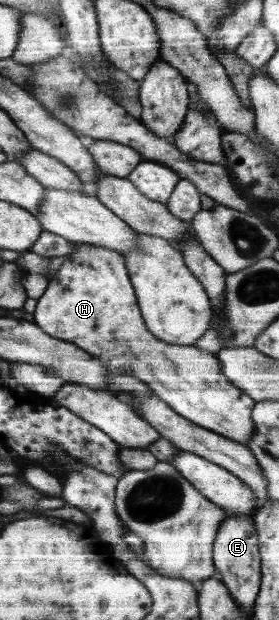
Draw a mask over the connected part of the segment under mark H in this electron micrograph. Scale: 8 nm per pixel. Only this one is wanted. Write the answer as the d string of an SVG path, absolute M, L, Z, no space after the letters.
M85 243L74 244L75 251L60 260L60 269L56 275L49 278L45 293L37 301L36 309L32 312L34 322L45 333L63 341L75 342L81 349L88 350L93 357L105 363L113 376L130 374L146 383L155 396L168 402L177 413L189 421L246 445L255 436L252 412L257 401L225 377L223 367L214 353L193 345L169 344L161 341L147 328L123 255L105 247Z

